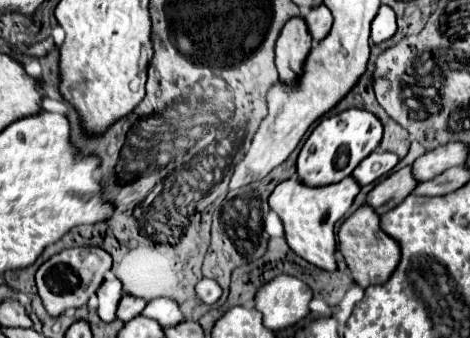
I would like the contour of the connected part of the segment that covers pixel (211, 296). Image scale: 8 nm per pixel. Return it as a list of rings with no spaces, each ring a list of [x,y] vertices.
[[[203,279],[201,283],[197,283],[195,291],[197,291],[197,297],[199,297],[205,305],[217,303],[219,297],[221,297],[221,293],[223,293],[221,287],[219,287],[215,281],[209,281],[209,279]]]

